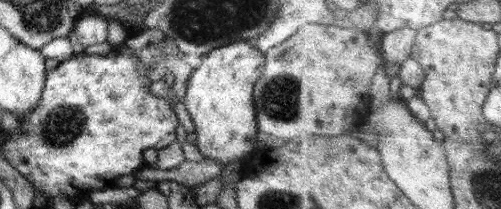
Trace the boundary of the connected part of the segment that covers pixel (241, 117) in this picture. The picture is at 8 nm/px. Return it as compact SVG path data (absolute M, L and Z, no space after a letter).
M234 41L208 51L202 57L201 65L188 78L183 103L194 121L196 146L206 158L225 165L233 162L246 163L247 155L253 154L257 149L256 141L260 132L256 122L254 87L262 76L265 60L264 53L256 50L251 41Z

